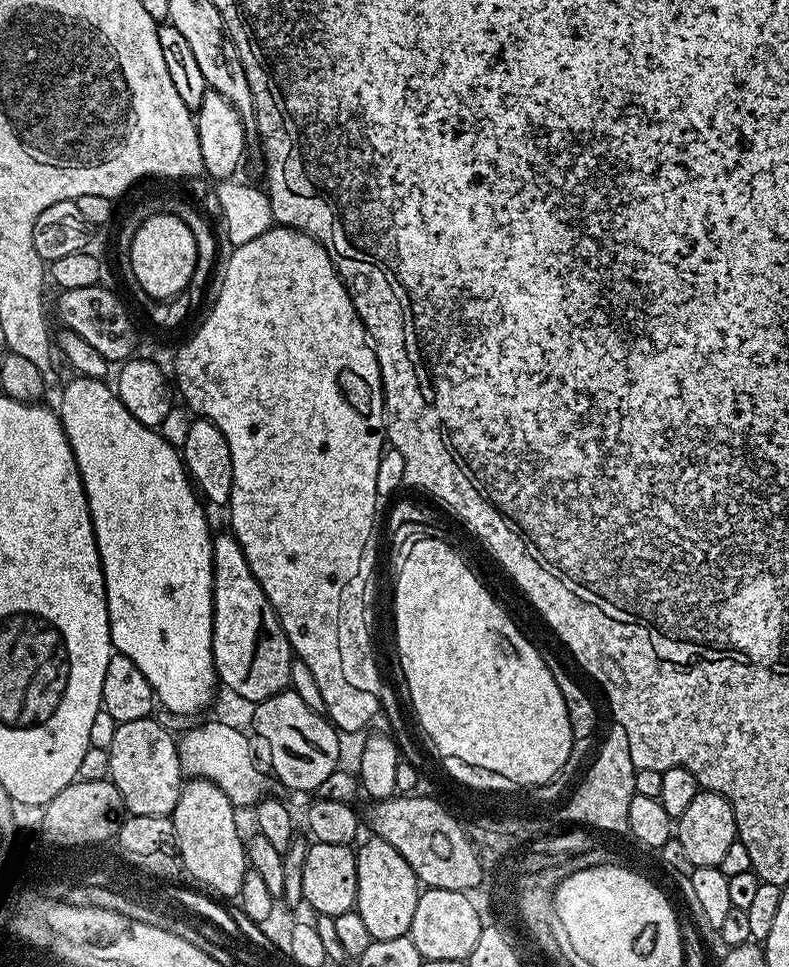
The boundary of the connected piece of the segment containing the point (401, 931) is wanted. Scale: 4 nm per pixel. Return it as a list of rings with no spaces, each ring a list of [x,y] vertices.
[[[368,838],[361,848],[355,849],[355,854],[358,890],[354,911],[362,918],[366,930],[370,930],[373,940],[407,936],[410,922],[414,922],[414,906],[418,906],[422,891],[414,870],[410,870],[406,858],[402,858],[402,854],[385,840]]]

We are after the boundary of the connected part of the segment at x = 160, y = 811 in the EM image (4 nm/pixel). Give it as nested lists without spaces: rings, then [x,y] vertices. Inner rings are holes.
[[[138,718],[134,722],[117,724],[114,730],[113,741],[108,747],[108,757],[110,758],[110,770],[108,779],[118,790],[118,794],[124,803],[123,811],[130,816],[143,814],[149,818],[159,816],[171,816],[172,811],[178,806],[180,789],[186,783],[186,775],[180,769],[179,750],[177,748],[177,737],[171,736],[156,718]]]

